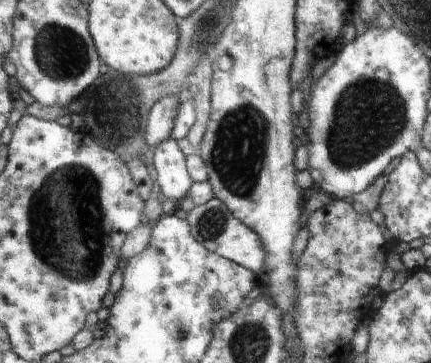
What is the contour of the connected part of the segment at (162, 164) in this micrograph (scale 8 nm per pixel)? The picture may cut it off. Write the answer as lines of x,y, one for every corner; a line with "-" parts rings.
174,137
160,145
154,155
162,197
167,197
179,206
185,197
190,197
194,184
188,168
188,155
183,153

